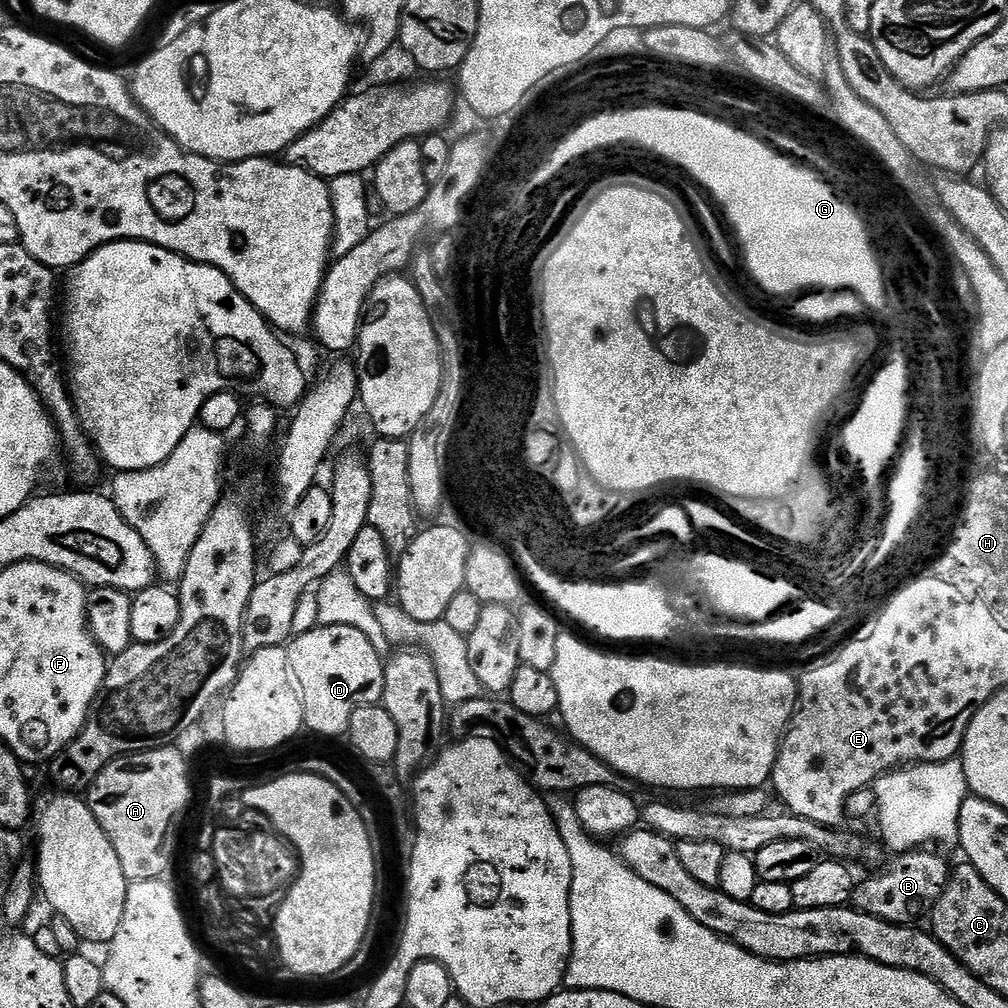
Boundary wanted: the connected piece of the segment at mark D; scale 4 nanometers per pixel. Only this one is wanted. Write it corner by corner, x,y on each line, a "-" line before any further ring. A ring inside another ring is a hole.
320,624
308,632
299,633
287,645
287,649
292,679
296,681
304,703
304,726
309,733
312,731
320,736
343,737
350,726
354,710
364,704
380,704
383,701
386,660
378,654
378,650
374,650
374,646
370,646
370,638
366,638
362,630
354,630
354,626
345,624

